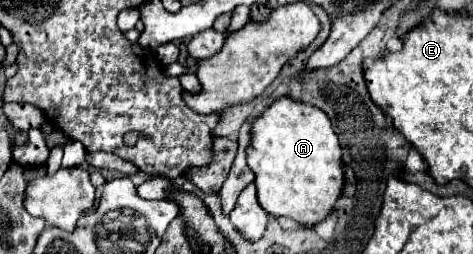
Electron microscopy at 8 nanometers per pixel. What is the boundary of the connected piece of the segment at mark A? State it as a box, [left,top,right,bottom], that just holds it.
[246,97,344,227]

